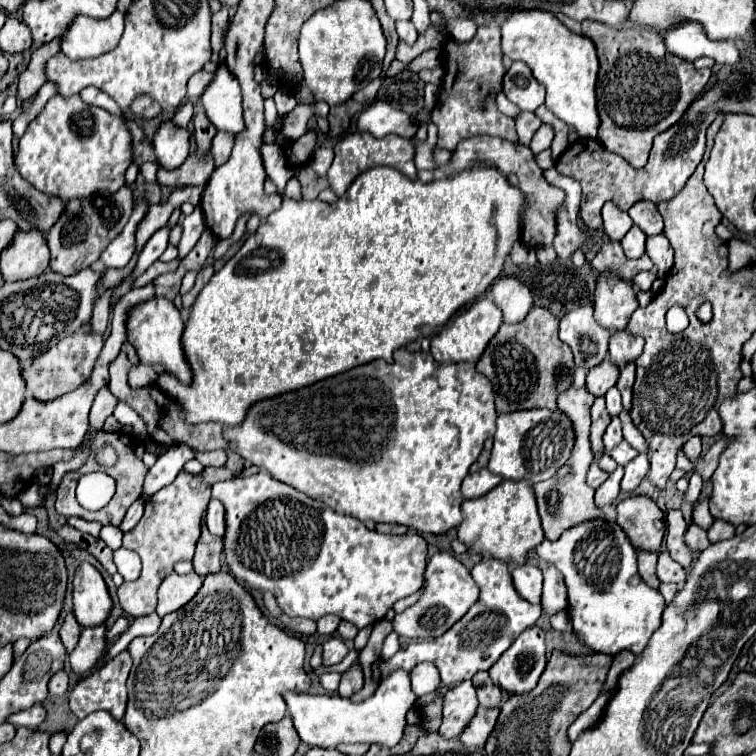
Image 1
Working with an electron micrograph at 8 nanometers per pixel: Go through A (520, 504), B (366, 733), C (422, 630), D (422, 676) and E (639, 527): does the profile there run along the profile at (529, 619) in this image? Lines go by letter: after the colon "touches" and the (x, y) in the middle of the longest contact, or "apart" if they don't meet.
A: touches (495, 558)
B: touches (397, 670)
C: touches (458, 619)
D: touches (433, 665)
E: apart

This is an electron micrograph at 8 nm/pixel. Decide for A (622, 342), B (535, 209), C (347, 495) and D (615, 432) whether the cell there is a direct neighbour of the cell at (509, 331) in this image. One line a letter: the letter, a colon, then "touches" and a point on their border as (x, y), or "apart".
A: apart
B: apart
C: touches (491, 385)
D: apart

